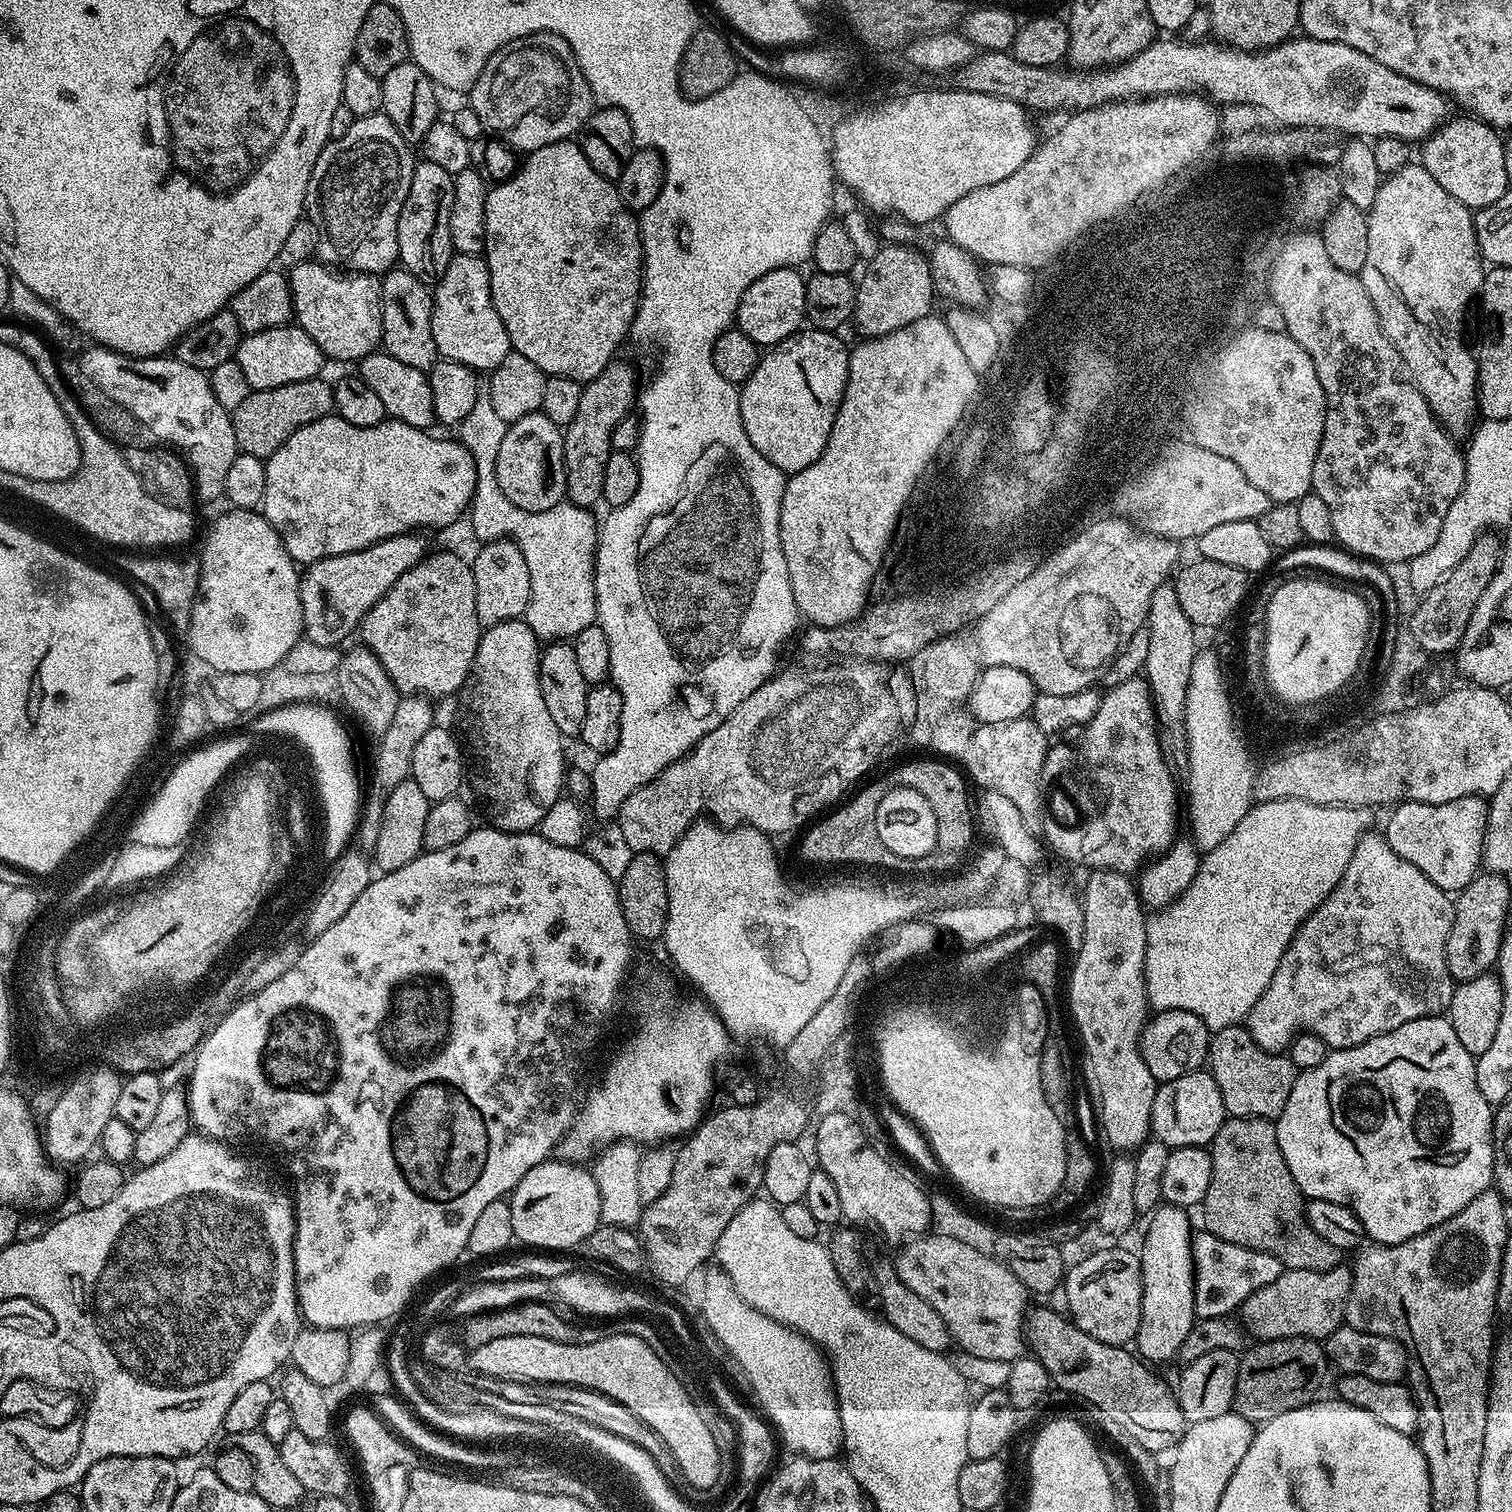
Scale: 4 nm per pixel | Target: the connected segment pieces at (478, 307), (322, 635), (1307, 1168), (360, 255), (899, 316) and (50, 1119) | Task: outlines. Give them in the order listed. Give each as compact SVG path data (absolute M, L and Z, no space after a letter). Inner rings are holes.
M453 255L450 266L438 277L432 292L434 346L443 359L462 362L477 374L491 373L512 351L512 343L494 310L490 294L490 270L483 255Z
M407 532L394 538L386 538L369 548L350 554L338 554L334 558L322 558L307 565L300 578L304 636L318 646L331 648L343 645L348 635L359 629L360 621L416 563L429 551L423 535Z
M1443 1015L1418 1018L1414 1022L1406 1022L1398 1026L1398 1030L1390 1030L1381 1036L1370 1038L1353 1048L1337 1048L1329 1051L1326 1059L1318 1066L1301 1071L1294 1082L1294 1090L1290 1090L1290 1098L1286 1098L1286 1110L1275 1120L1278 1146L1282 1150L1282 1158L1286 1158L1286 1166L1290 1166L1290 1174L1294 1174L1294 1182L1299 1186L1308 1200L1325 1200L1338 1206L1346 1206L1362 1222L1364 1235L1373 1245L1397 1244L1406 1242L1458 1214L1478 1194L1489 1191L1493 1187L1492 1167L1492 1117L1493 1105L1482 1098L1482 1090L1478 1090L1476 1077L1476 1061L1471 1052L1462 1046L1458 1034L1454 1034L1454 1026Z
M383 114L374 116L361 116L350 126L350 130L346 130L346 134L329 139L324 148L318 154L318 158L312 167L310 174L310 182L306 190L306 198L304 199L304 207L306 209L307 219L311 220L312 225L318 230L318 246L316 247L316 256L323 263L331 266L336 270L345 272L370 272L373 274L383 274L393 267L400 259L400 251L398 250L398 214L402 210L402 202L406 202L406 194L410 194L410 178L414 167L414 159L412 160L413 149L408 141L402 138L402 134L394 126L394 122L390 122L390 118Z
M885 243L874 254L874 258L867 261L864 277L856 284L856 310L854 324L860 328L861 335L871 338L873 336L885 336L902 326L910 326L910 322L918 322L918 318L926 318L933 315L932 298L934 291L931 280L931 270L928 269L927 255L922 251L915 252L915 247L906 244Z
M98 1066L80 1075L69 1087L66 1086L56 1107L44 1120L42 1139L44 1149L53 1163L65 1166L87 1159L100 1141L103 1127L115 1115L121 1089L121 1075L108 1066Z

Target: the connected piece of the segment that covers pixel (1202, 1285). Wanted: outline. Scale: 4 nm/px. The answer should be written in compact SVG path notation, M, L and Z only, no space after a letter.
M1200 1230L1192 1238L1192 1261L1196 1272L1194 1282L1194 1306L1199 1319L1231 1317L1241 1304L1264 1286L1270 1286L1278 1278L1282 1266L1274 1254L1262 1250L1250 1250L1246 1246L1234 1246L1226 1238L1218 1238L1214 1233Z

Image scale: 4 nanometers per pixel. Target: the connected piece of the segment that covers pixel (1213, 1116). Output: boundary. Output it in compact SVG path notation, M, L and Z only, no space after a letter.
M1211 1071L1187 1072L1182 1074L1182 1078L1174 1078L1157 1087L1152 1103L1151 1135L1162 1141L1169 1150L1186 1146L1208 1146L1218 1134L1225 1119L1222 1094Z

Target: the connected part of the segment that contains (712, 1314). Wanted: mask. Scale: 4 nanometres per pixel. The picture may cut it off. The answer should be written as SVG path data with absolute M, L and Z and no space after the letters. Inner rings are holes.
M708 1266L703 1269L702 1277L704 1276L704 1293L700 1296L700 1308L704 1311L704 1320L708 1323L708 1328L714 1335L720 1339L720 1344L729 1352L730 1355L736 1359L738 1367L744 1371L746 1379L752 1383L752 1392L760 1399L760 1404L764 1407L763 1415L770 1421L771 1427L778 1433L779 1439L784 1439L786 1447L800 1458L807 1458L809 1460L831 1460L841 1455L844 1446L844 1435L842 1434L842 1418L838 1410L838 1402L836 1401L836 1390L832 1383L832 1370L826 1359L825 1353L813 1341L809 1340L807 1336L802 1336L800 1333L793 1330L793 1328L786 1327L785 1324L779 1324L774 1318L770 1318L766 1314L762 1314L754 1306L750 1306L738 1294L738 1290L734 1286L734 1282L728 1277L723 1270L718 1266Z

